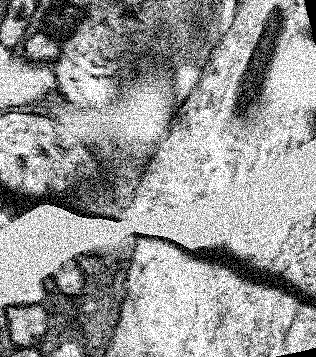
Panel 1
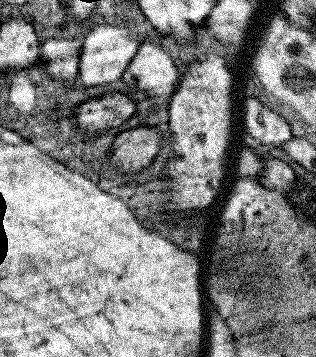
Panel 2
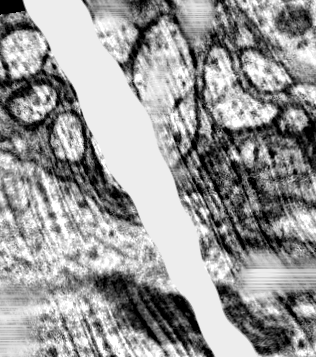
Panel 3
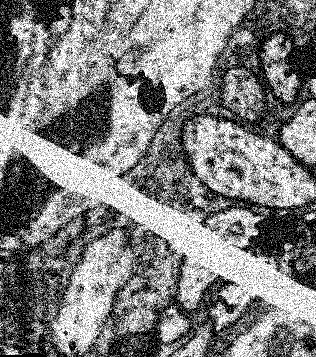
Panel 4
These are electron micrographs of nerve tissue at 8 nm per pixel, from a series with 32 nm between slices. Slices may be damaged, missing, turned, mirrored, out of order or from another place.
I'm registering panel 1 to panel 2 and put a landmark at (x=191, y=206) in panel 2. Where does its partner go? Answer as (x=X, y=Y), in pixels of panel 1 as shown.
(x=99, y=168)

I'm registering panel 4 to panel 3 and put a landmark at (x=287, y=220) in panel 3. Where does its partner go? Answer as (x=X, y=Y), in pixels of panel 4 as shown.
(x=88, y=298)

